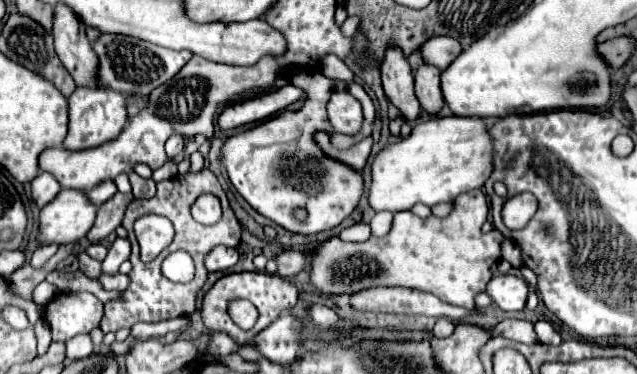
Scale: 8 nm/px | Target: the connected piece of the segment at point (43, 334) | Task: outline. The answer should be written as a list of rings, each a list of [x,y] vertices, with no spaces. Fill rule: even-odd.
[[[39,320],[39,322],[37,322],[35,332],[37,332],[37,354],[41,356],[41,354],[45,354],[45,352],[47,352],[49,344],[51,344],[51,332],[49,332],[47,324],[43,324],[43,320]]]

